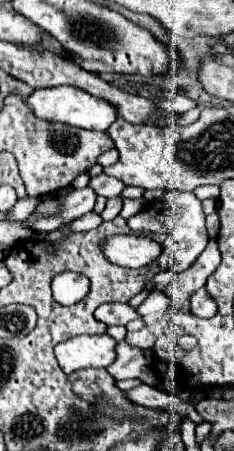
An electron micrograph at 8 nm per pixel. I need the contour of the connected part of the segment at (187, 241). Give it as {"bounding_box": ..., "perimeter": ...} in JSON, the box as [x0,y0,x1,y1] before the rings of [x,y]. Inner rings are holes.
{"bounding_box":[127,192,209,272],"perimeter":[[[167,192],[165,200],[154,201],[154,204],[145,208],[141,214],[129,218],[127,224],[135,234],[148,235],[161,245],[162,251],[167,250],[162,252],[170,255],[167,269],[175,272],[183,272],[185,268],[189,268],[209,242],[207,228],[205,228],[205,214],[201,202],[193,192]],[[146,232],[161,233],[147,234]]]}

